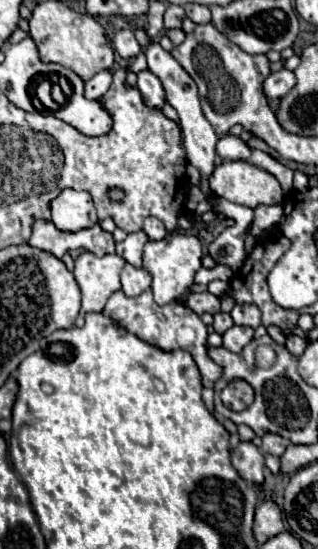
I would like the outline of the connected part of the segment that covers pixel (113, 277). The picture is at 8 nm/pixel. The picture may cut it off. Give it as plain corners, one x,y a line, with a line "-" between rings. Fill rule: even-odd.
82,251
76,261
74,261
74,277
76,277
76,283
80,285
82,289
82,309
80,309
80,315
76,319
76,325
84,325
84,315
88,311
102,311
108,297
120,289
120,271
122,267
126,265
126,261
122,261
122,257
118,257
116,253
110,253
110,255
94,255
90,251

